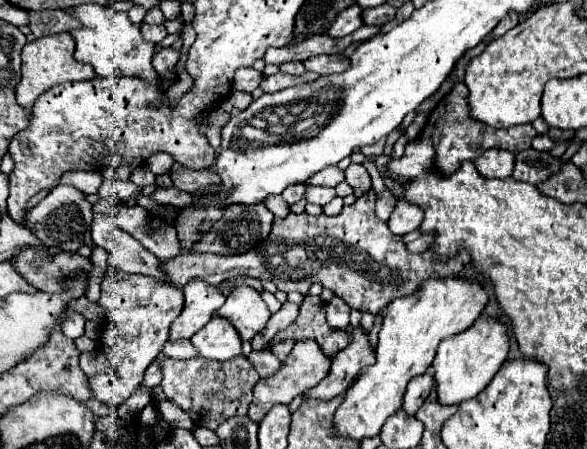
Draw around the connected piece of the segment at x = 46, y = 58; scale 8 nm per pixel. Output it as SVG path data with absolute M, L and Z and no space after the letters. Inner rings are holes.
M70 33L42 37L42 39L36 39L34 43L26 43L26 47L22 49L22 81L16 87L16 101L24 109L30 109L34 101L42 93L50 91L52 87L66 81L88 81L94 77L96 73L90 65L82 65L74 59L74 37Z

